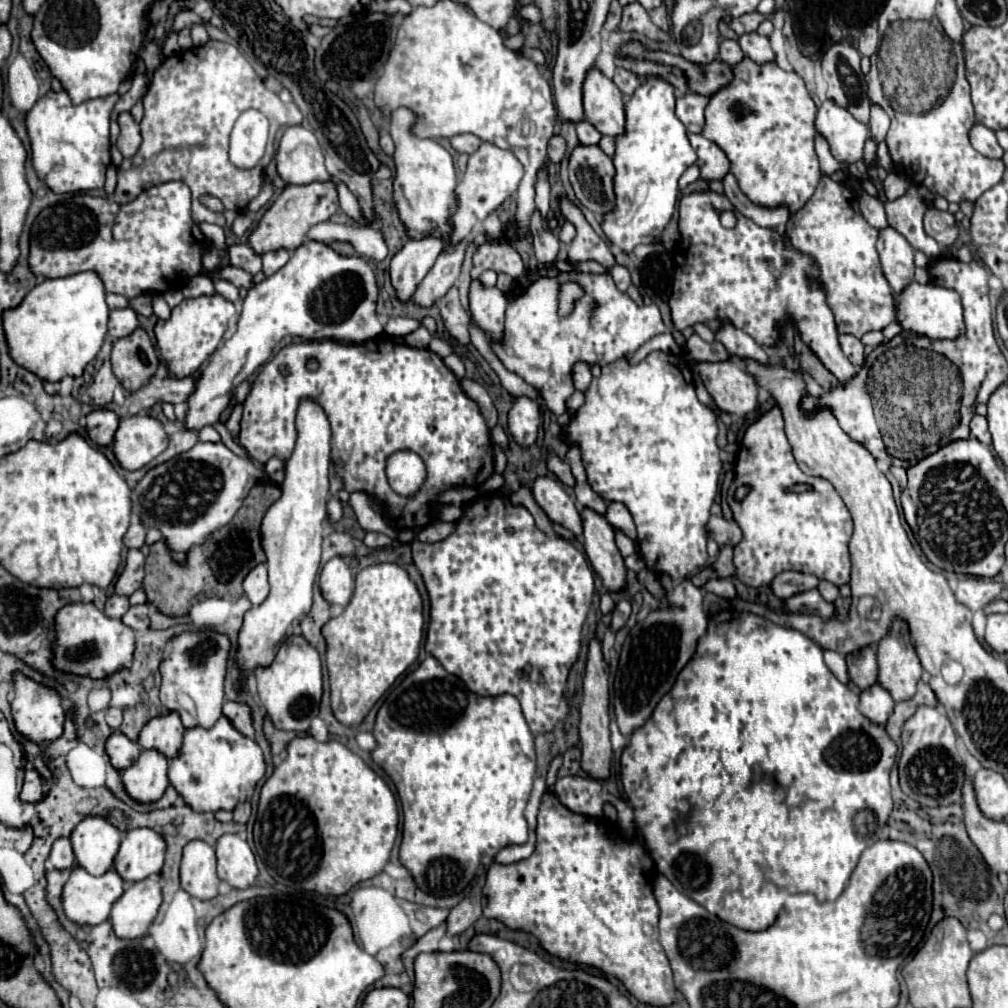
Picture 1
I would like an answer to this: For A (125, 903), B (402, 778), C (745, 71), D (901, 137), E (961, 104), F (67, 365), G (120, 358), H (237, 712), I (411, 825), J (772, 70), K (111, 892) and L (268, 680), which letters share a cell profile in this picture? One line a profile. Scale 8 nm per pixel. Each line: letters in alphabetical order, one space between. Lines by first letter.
A
B I
C J
D E
F
G
H
K
L

